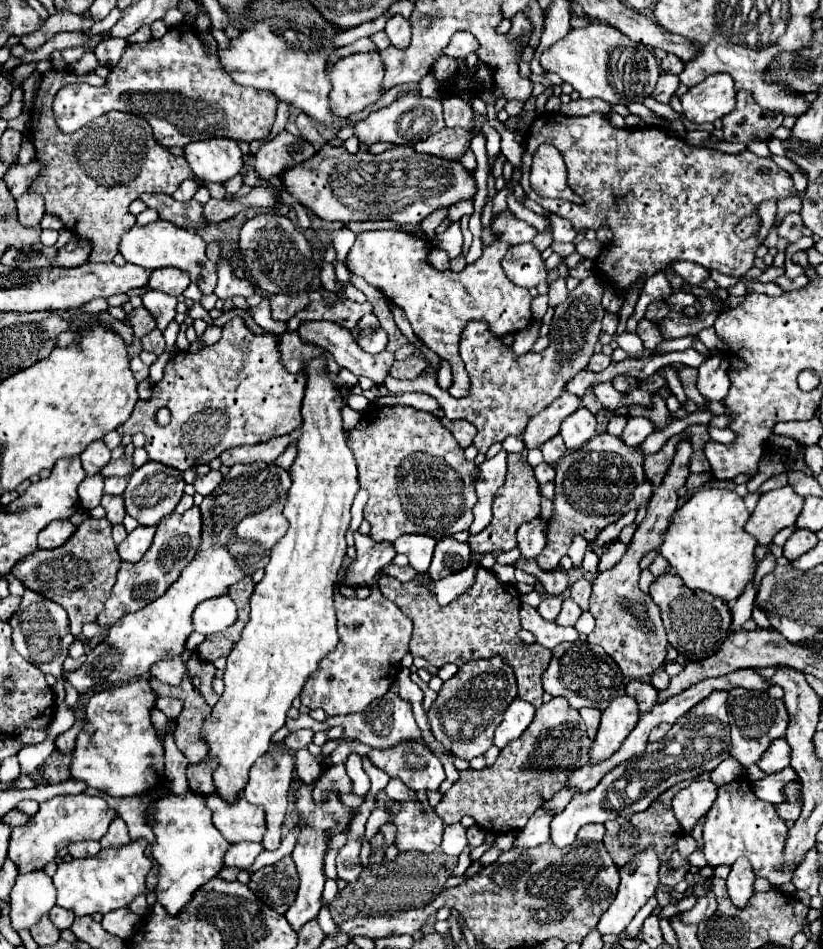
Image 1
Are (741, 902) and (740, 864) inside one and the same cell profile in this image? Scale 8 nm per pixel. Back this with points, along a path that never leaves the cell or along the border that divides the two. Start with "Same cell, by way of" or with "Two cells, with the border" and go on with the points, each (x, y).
Same cell, by way of (734, 883)

